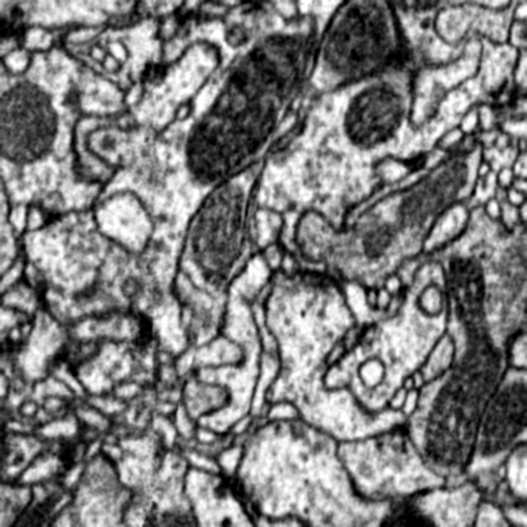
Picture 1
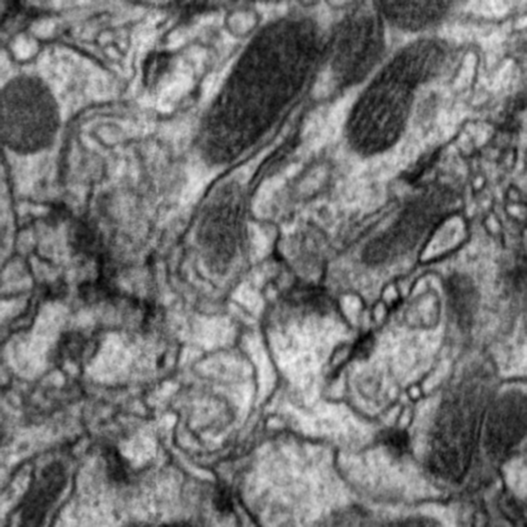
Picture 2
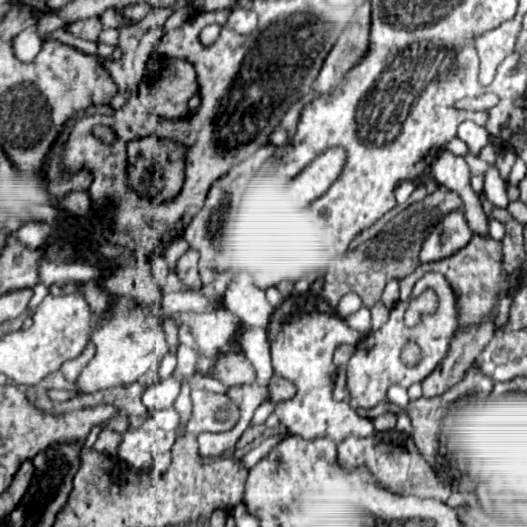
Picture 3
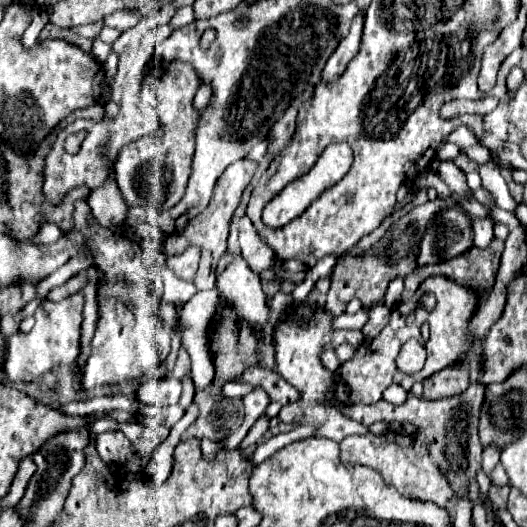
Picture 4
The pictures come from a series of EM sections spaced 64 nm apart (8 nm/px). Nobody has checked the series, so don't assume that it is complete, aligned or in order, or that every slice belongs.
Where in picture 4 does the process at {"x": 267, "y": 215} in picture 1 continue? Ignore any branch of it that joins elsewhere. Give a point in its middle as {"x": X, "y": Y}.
{"x": 258, "y": 256}

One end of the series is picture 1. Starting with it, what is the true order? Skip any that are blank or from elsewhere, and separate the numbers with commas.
1, 2, 3, 4

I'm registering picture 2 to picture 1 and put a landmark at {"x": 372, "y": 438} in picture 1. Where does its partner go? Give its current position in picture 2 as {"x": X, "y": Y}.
{"x": 369, "y": 449}

